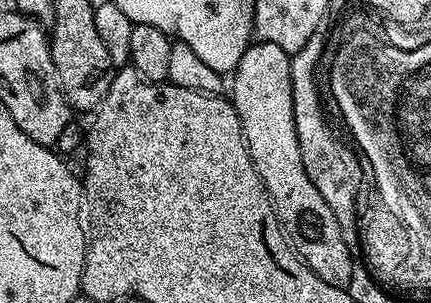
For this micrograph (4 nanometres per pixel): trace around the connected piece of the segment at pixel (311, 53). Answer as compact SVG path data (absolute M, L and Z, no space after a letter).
M314 36L308 39L303 49L293 52L290 60L290 76L292 77L292 105L296 121L296 137L300 145L300 157L304 161L304 169L308 173L308 181L316 185L320 197L324 197L328 209L332 209L332 217L336 217L336 225L340 225L340 233L344 237L344 245L348 245L351 253L360 247L360 222L358 223L358 190L362 187L362 167L358 159L334 136L332 128L326 124L324 104L314 97L314 86L311 78L311 67L321 52L320 43Z

